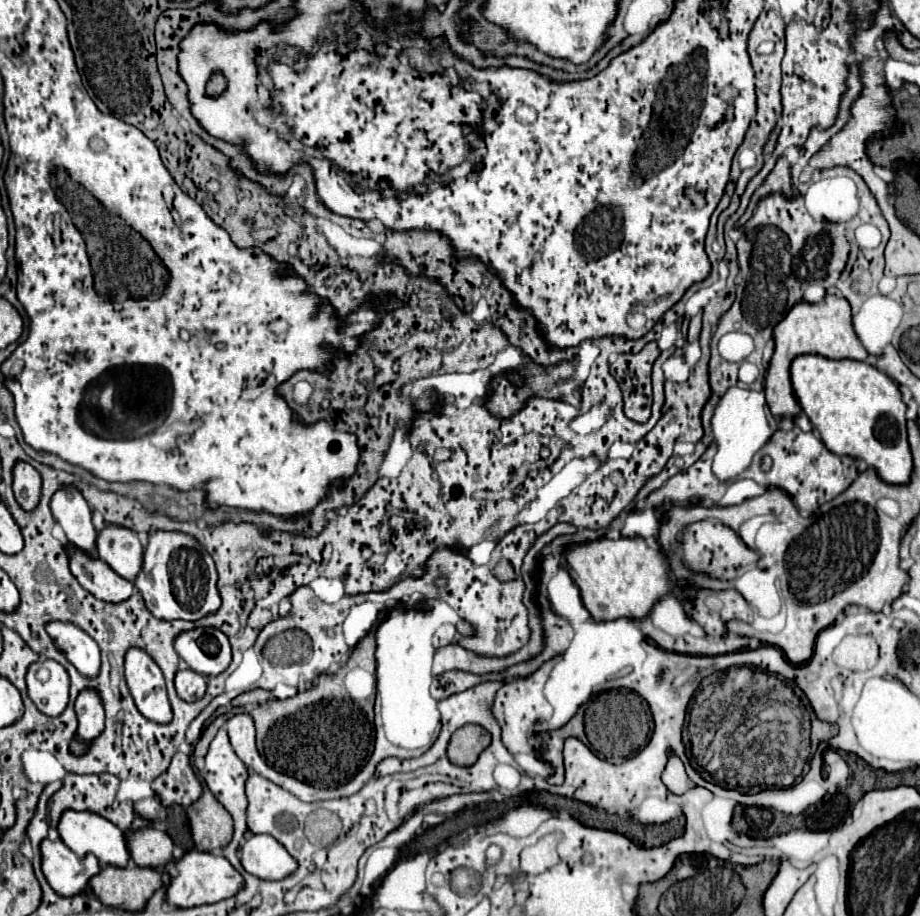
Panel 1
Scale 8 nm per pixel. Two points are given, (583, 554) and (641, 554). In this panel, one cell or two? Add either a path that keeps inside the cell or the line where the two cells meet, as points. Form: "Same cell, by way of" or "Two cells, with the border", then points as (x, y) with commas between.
Same cell, by way of (632, 549)

